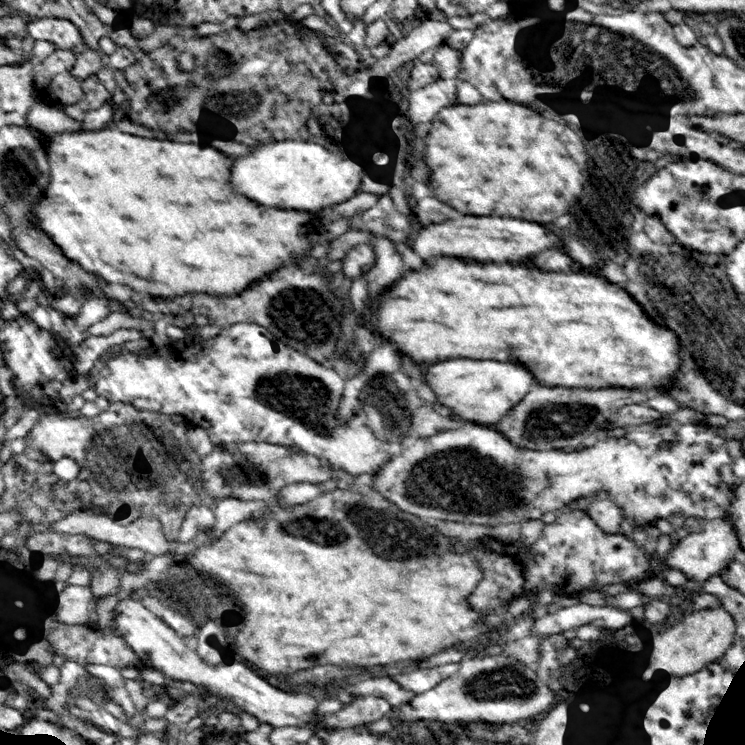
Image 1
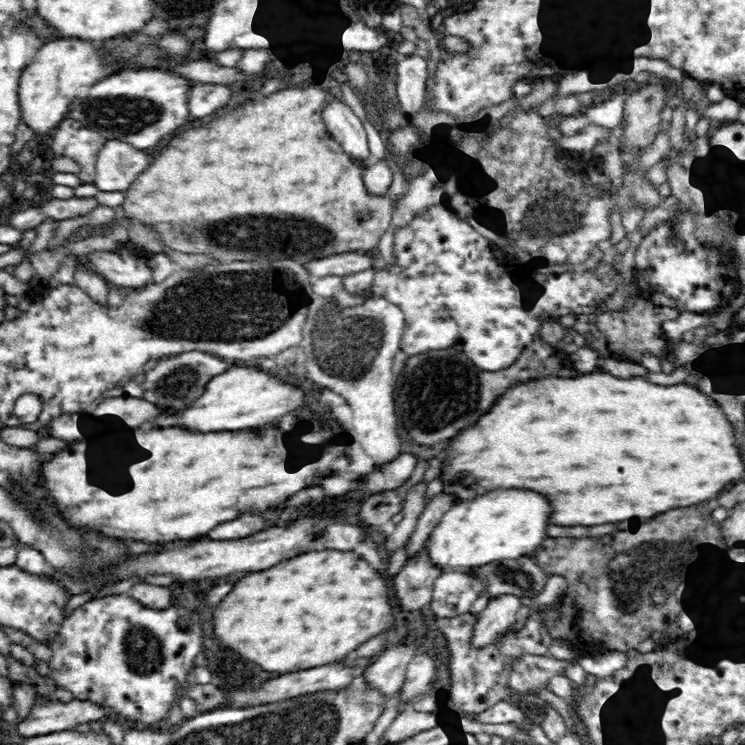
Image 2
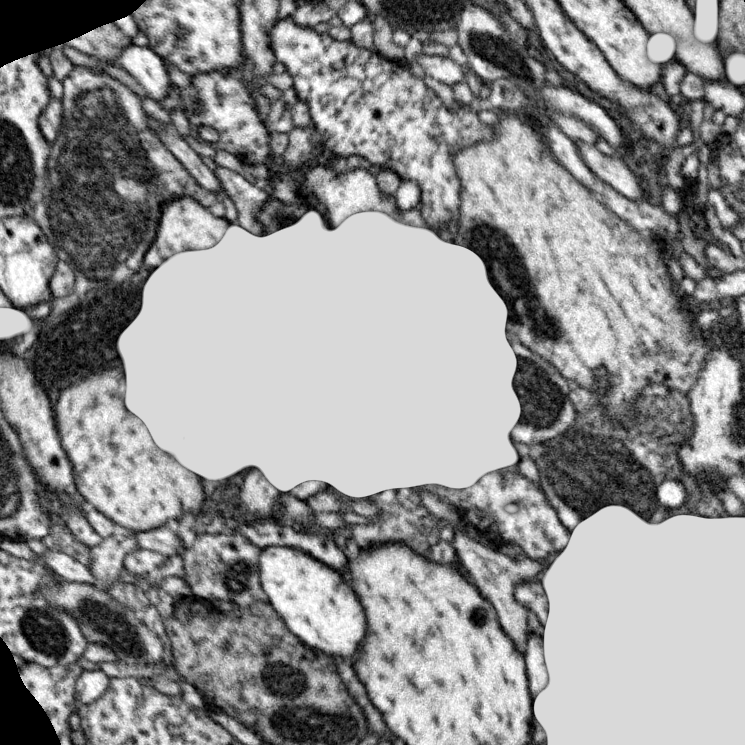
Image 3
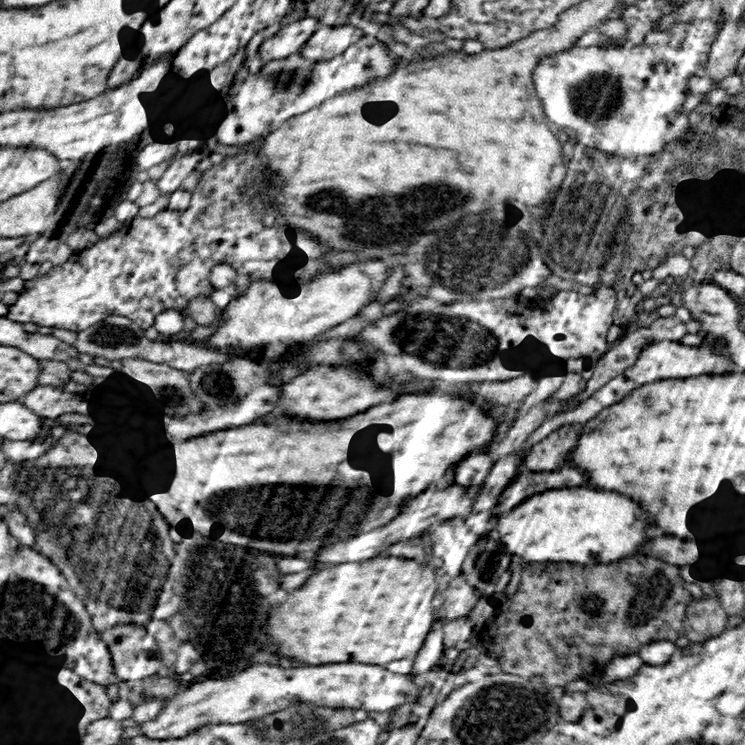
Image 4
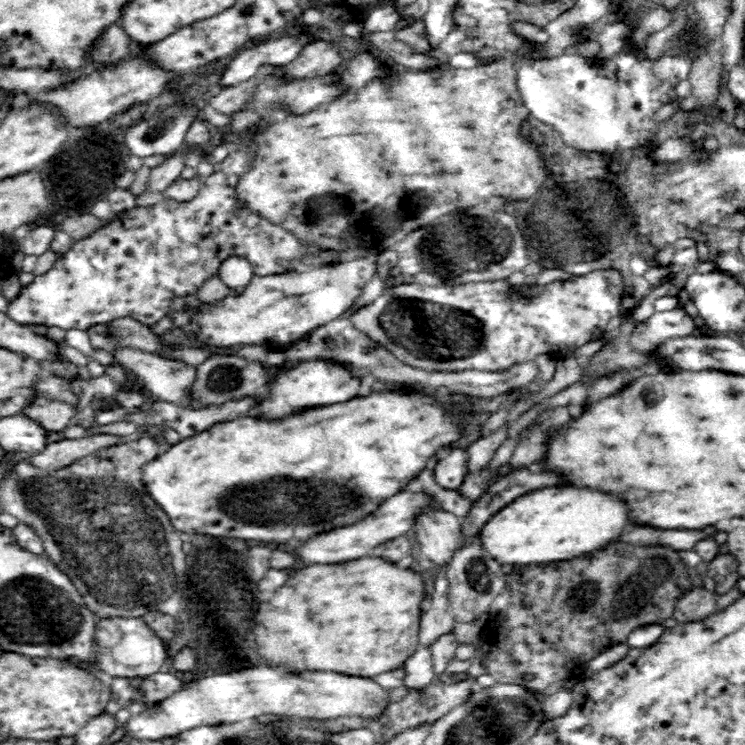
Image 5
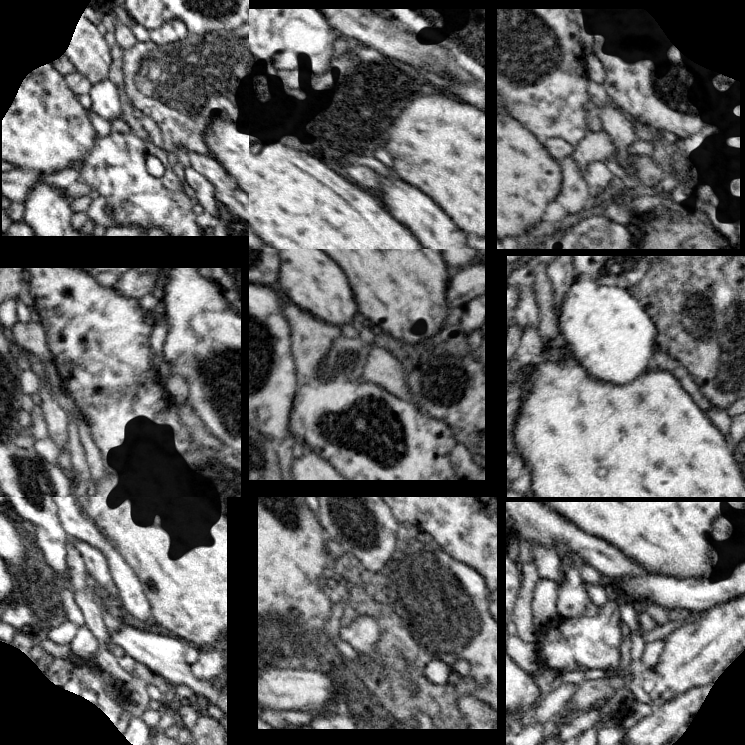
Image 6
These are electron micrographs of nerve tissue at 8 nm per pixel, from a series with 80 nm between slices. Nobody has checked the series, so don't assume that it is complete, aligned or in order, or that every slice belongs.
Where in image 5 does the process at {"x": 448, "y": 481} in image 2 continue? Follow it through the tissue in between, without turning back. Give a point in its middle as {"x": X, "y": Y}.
{"x": 683, "y": 449}

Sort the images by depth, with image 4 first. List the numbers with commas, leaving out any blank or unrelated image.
4, 5, 3, 6, 1, 2

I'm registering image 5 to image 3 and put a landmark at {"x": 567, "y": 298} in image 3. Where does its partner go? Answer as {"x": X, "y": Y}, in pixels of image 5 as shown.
{"x": 388, "y": 169}

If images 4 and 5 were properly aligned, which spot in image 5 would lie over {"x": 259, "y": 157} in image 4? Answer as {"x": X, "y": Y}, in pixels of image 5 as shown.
{"x": 269, "y": 158}

